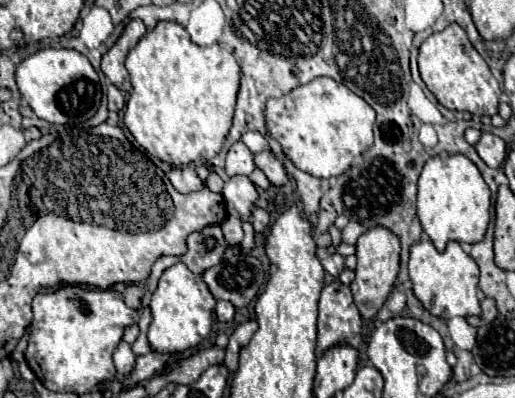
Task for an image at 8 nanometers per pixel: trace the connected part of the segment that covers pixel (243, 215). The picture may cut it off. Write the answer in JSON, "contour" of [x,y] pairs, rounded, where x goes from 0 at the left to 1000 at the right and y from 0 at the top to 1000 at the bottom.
{"contour":[[[450,442],[435,462],[435,508],[439,528],[450,543],[462,543],[470,558],[482,558],[489,543],[489,528],[501,513],[501,482],[485,447],[478,442]]]}

